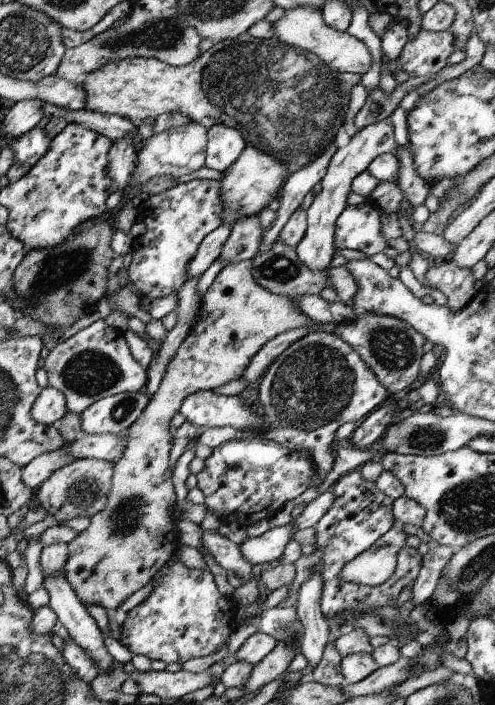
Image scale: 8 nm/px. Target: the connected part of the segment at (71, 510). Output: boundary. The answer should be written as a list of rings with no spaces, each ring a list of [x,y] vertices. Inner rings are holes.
[[[95,458],[75,459],[55,470],[35,491],[33,499],[45,512],[55,518],[56,524],[76,516],[89,517],[105,506],[105,496],[111,487],[114,463]]]

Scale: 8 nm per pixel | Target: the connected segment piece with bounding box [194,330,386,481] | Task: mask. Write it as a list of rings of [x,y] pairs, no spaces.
[[[309,331],[303,338],[293,342],[275,358],[255,384],[257,398],[263,406],[263,428],[255,432],[235,430],[231,426],[200,429],[194,443],[211,449],[241,438],[261,437],[279,442],[295,452],[303,451],[311,456],[319,480],[329,474],[332,458],[327,446],[334,440],[335,430],[341,424],[358,424],[375,411],[386,395],[373,372],[361,362],[361,358],[346,344],[329,332]]]

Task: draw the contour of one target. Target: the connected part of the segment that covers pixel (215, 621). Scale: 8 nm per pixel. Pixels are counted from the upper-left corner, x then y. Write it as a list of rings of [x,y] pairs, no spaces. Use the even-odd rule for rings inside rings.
[[[177,555],[157,570],[151,578],[149,596],[125,616],[119,632],[119,643],[131,655],[143,655],[151,661],[184,664],[193,658],[209,656],[228,644],[233,631],[231,602],[217,590],[213,576],[206,567],[187,569]]]

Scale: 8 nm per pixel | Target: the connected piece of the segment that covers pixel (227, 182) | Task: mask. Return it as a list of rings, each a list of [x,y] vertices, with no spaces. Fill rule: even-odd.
[[[245,146],[243,152],[237,156],[237,160],[229,166],[229,170],[223,170],[219,178],[219,191],[221,196],[221,224],[232,226],[239,218],[258,216],[263,208],[273,199],[277,199],[282,183],[287,178],[288,168],[285,168],[277,158],[271,158],[269,154],[263,154],[261,150],[253,146]]]

